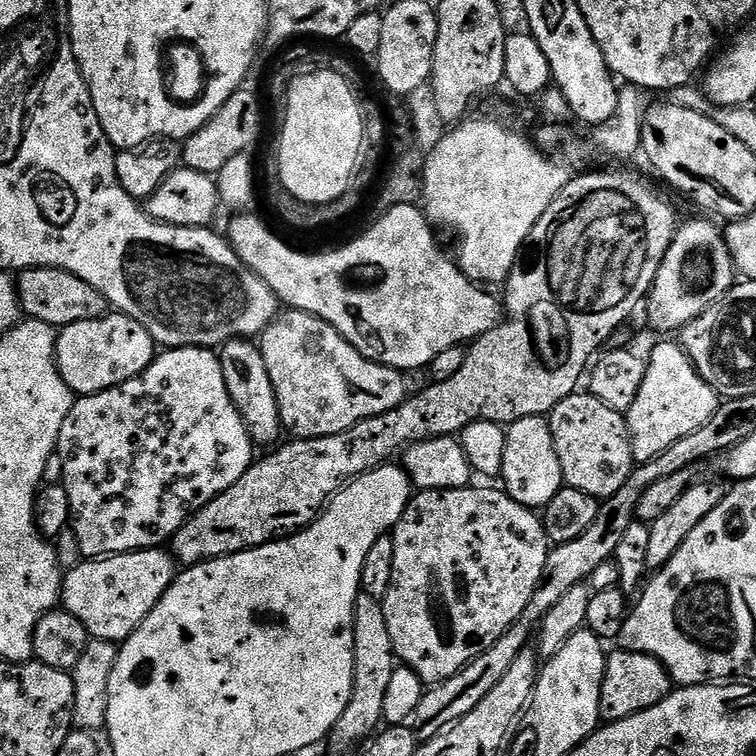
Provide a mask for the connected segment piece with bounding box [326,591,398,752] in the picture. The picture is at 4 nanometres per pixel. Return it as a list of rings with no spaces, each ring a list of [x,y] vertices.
[[[361,591],[354,602],[354,686],[350,702],[346,710],[342,710],[342,718],[338,718],[327,738],[326,747],[330,751],[348,752],[351,748],[359,749],[365,741],[376,736],[384,718],[382,698],[386,698],[386,689],[390,687],[390,678],[397,667],[394,642],[390,642],[390,629],[386,627],[384,605]]]

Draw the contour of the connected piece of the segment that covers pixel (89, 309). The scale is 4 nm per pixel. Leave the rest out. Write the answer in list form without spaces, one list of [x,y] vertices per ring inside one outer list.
[[[26,268],[15,277],[16,294],[20,298],[23,315],[30,320],[46,322],[54,329],[65,328],[74,322],[86,322],[109,311],[108,299],[90,282],[82,282],[74,274],[57,268]]]

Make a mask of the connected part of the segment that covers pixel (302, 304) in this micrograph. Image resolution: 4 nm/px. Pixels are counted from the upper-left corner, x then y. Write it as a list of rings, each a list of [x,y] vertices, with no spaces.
[[[403,204],[402,206],[394,206],[387,209],[383,213],[377,224],[372,224],[357,240],[352,240],[349,244],[344,244],[341,248],[336,248],[333,252],[299,252],[296,248],[291,248],[284,240],[279,240],[262,221],[256,216],[248,216],[252,214],[236,214],[231,218],[228,224],[228,232],[226,231],[226,239],[232,245],[232,249],[238,254],[238,258],[248,269],[254,274],[258,274],[258,278],[262,278],[262,282],[266,282],[266,286],[270,286],[270,290],[276,295],[277,301],[281,305],[287,306],[289,309],[298,312],[309,312],[318,318],[322,318],[330,326],[334,326],[334,330],[338,330],[338,334],[342,334],[342,338],[346,338],[346,342],[350,342],[358,351],[365,356],[367,360],[373,360],[379,364],[385,364],[391,368],[401,370],[409,370],[408,368],[424,368],[427,369],[434,362],[434,358],[438,358],[438,354],[442,354],[442,350],[450,350],[451,348],[459,348],[467,345],[469,342],[476,340],[482,334],[486,334],[491,328],[495,328],[502,319],[502,304],[499,299],[496,300],[491,296],[491,291],[485,290],[479,283],[473,282],[460,271],[460,265],[451,256],[447,256],[442,249],[436,245],[436,236],[433,225],[425,216],[424,212],[415,204]]]

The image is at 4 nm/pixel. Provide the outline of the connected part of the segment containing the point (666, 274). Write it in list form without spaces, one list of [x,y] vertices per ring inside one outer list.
[[[692,220],[685,228],[683,225],[662,258],[652,291],[646,297],[648,320],[660,332],[679,333],[694,318],[719,304],[737,283],[738,273],[723,231],[708,220]]]

